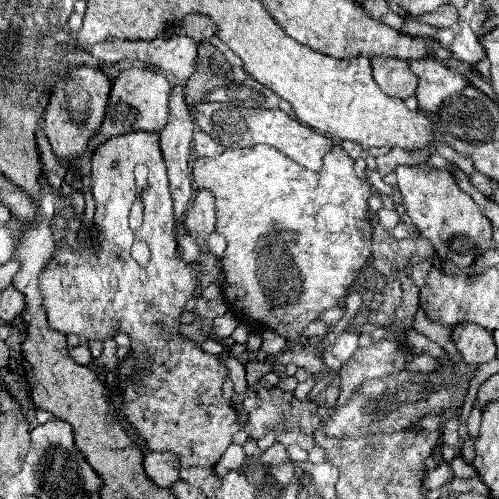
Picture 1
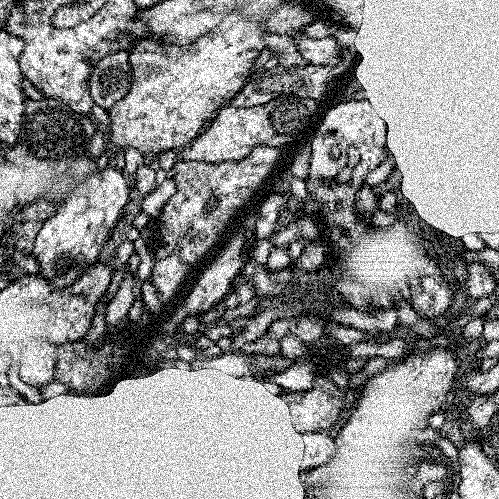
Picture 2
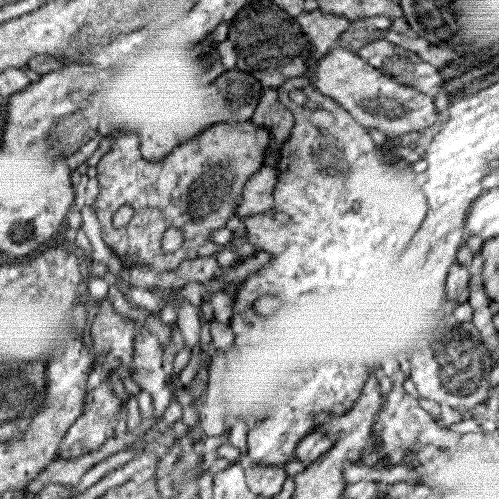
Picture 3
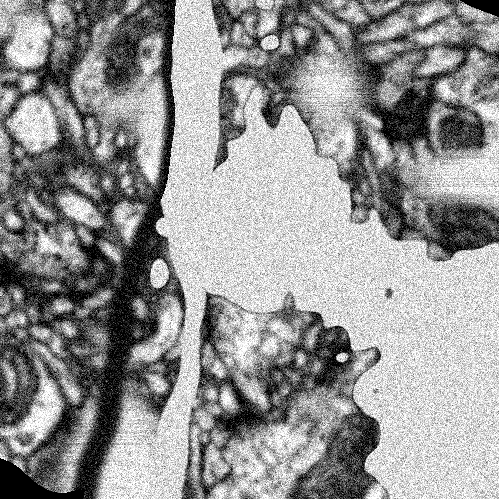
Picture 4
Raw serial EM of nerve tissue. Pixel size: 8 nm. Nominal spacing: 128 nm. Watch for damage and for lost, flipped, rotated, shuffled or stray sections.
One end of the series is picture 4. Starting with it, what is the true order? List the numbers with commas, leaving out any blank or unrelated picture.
4, 2, 1, 3

